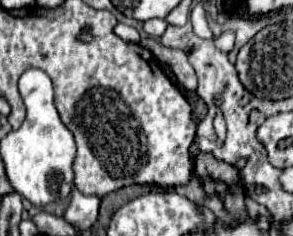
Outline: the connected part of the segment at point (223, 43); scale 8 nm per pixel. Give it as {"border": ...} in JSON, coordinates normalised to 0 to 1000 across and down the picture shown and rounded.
{"border":[[[771,127],[771,136],[758,136],[751,153],[737,153],[737,161],[730,161],[730,195],[737,195],[744,212],[758,212],[758,220],[785,220],[785,212],[799,203],[799,136]]]}

